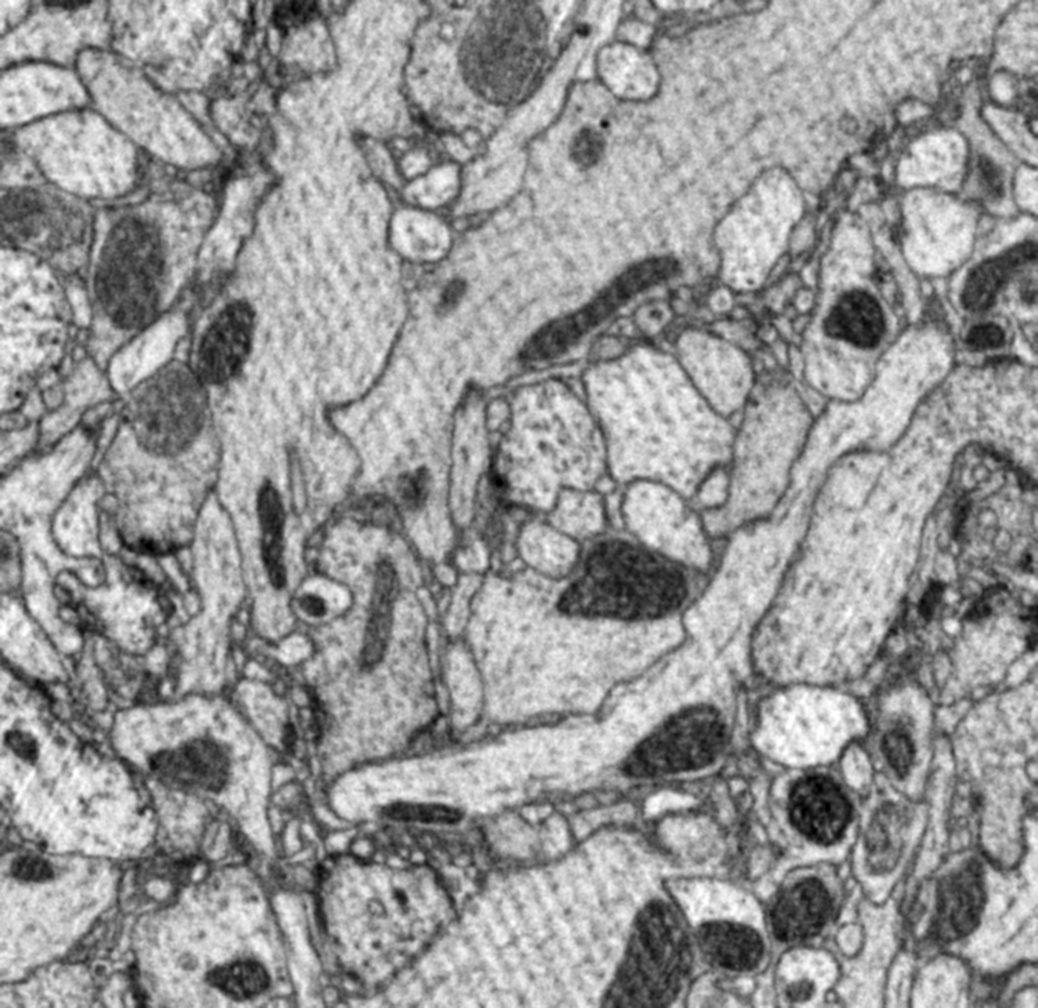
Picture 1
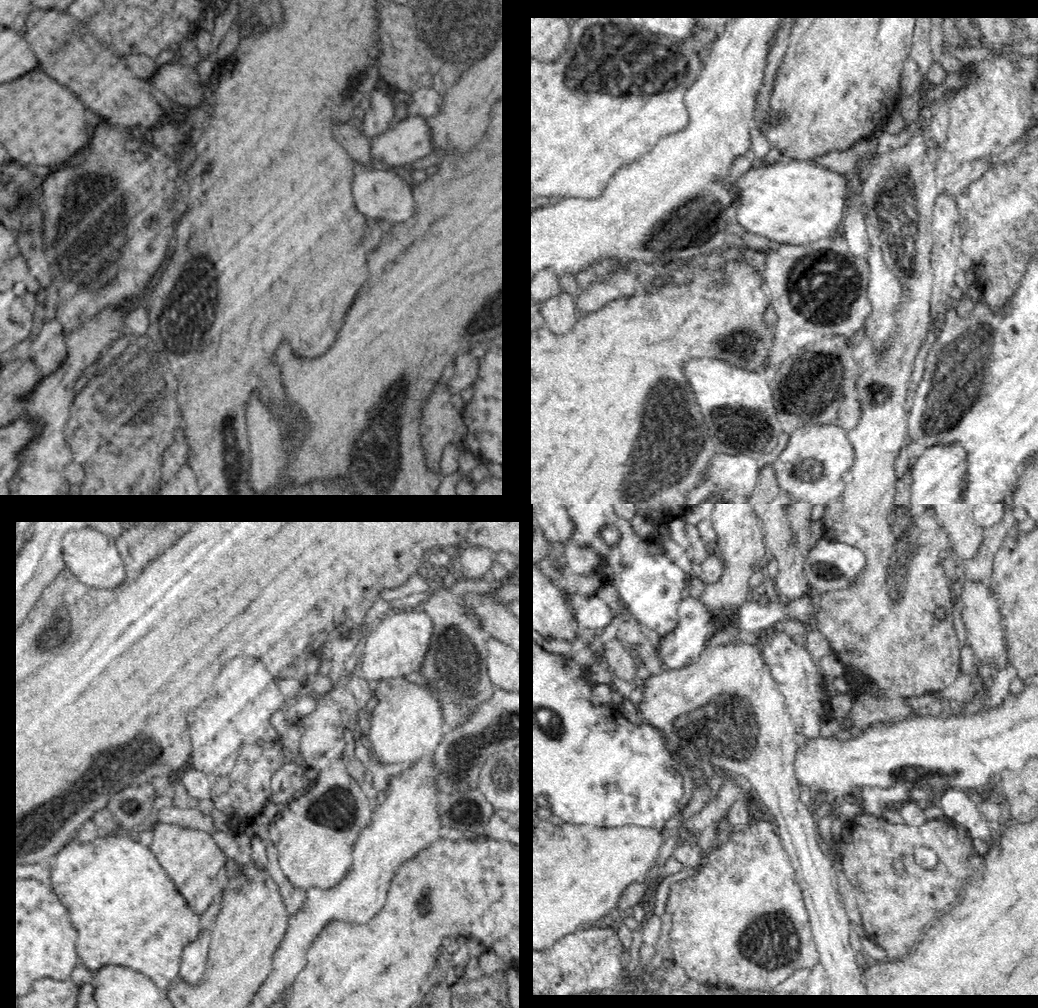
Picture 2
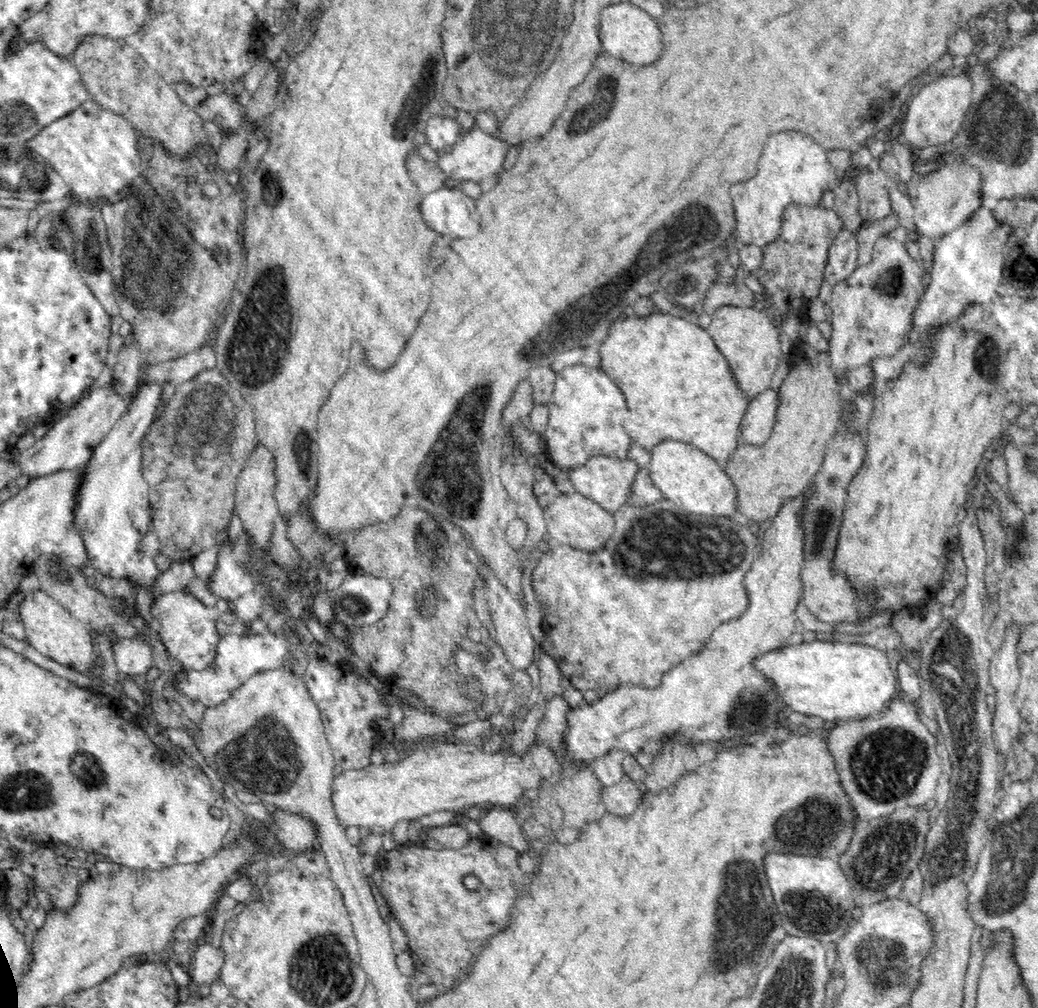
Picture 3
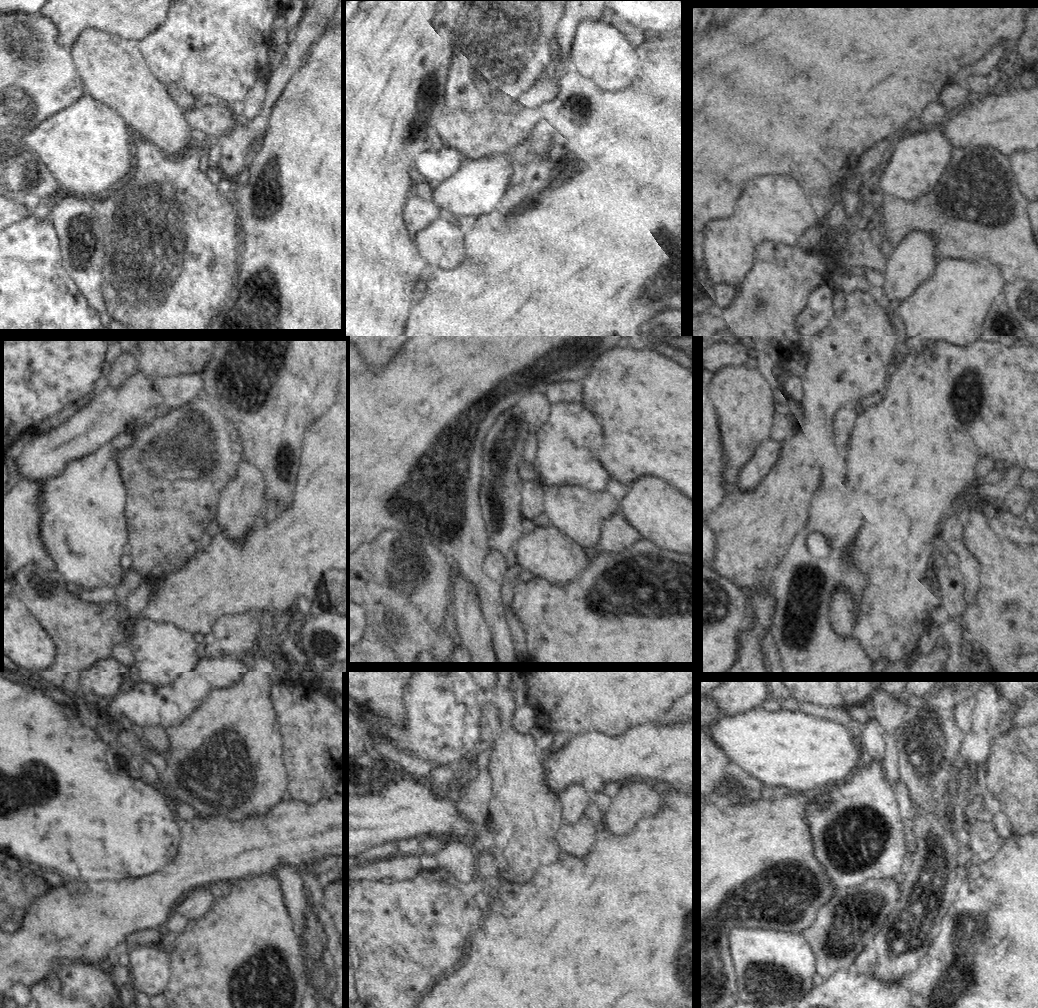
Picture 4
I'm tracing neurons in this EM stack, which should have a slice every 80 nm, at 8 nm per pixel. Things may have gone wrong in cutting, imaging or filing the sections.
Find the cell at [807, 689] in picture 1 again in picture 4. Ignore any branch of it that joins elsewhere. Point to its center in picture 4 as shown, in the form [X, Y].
[794, 749]

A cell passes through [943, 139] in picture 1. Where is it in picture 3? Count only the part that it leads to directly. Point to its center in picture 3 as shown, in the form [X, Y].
[937, 110]

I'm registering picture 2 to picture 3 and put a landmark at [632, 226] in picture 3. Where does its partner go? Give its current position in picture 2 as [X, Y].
[84, 748]

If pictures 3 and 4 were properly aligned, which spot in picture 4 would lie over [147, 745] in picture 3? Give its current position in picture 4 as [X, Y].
[99, 754]

